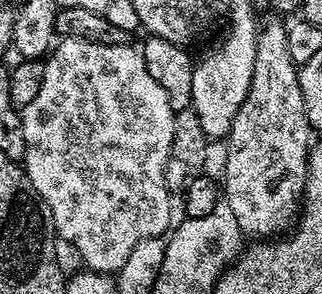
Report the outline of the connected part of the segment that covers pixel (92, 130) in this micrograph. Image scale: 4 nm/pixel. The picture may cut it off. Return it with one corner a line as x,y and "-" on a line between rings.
66,36
48,53
44,61
43,82
39,94
32,99
31,104
20,109
19,127
23,130
25,143
25,158
23,167
31,178
31,183
47,202
54,222
54,230
58,237
66,239
79,250
81,260
86,269
106,274
116,274
131,255
131,250
145,238
164,236
170,231
169,188
165,185
165,167
167,154
171,150
173,137
173,118
175,109
167,102
167,94
163,94
163,86
147,74
147,66
143,62
140,51
131,48
128,43
121,45
101,45
99,42
80,40
77,37

